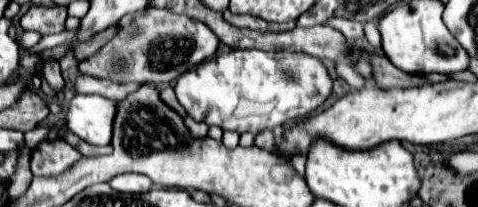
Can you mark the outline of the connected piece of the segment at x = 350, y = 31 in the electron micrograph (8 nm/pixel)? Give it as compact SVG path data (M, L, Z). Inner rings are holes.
M328 20L326 24L332 26L332 28L338 28L350 40L364 38L364 24L360 24L360 22L354 22L354 20Z

